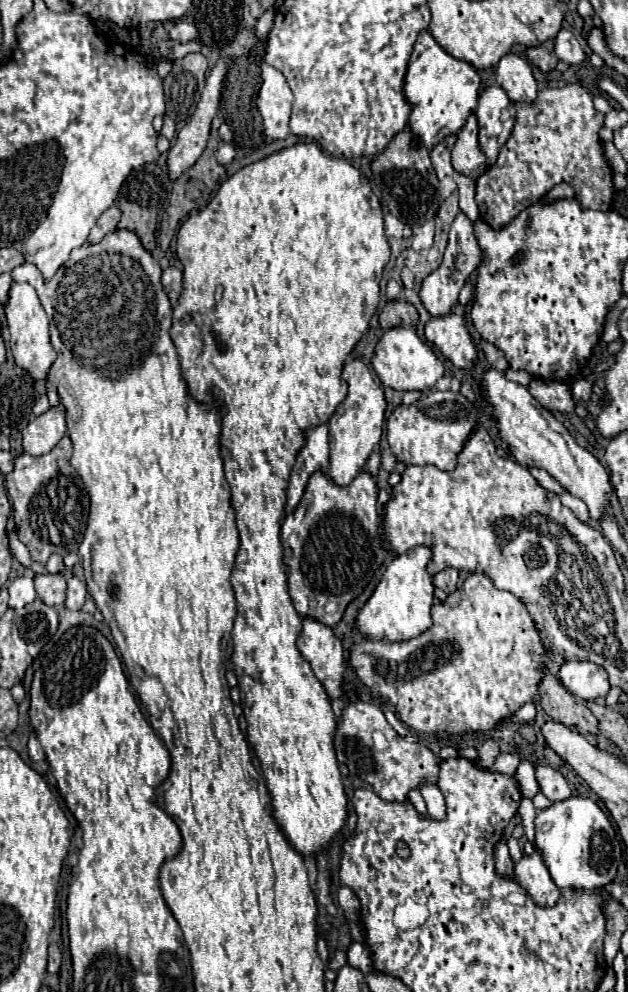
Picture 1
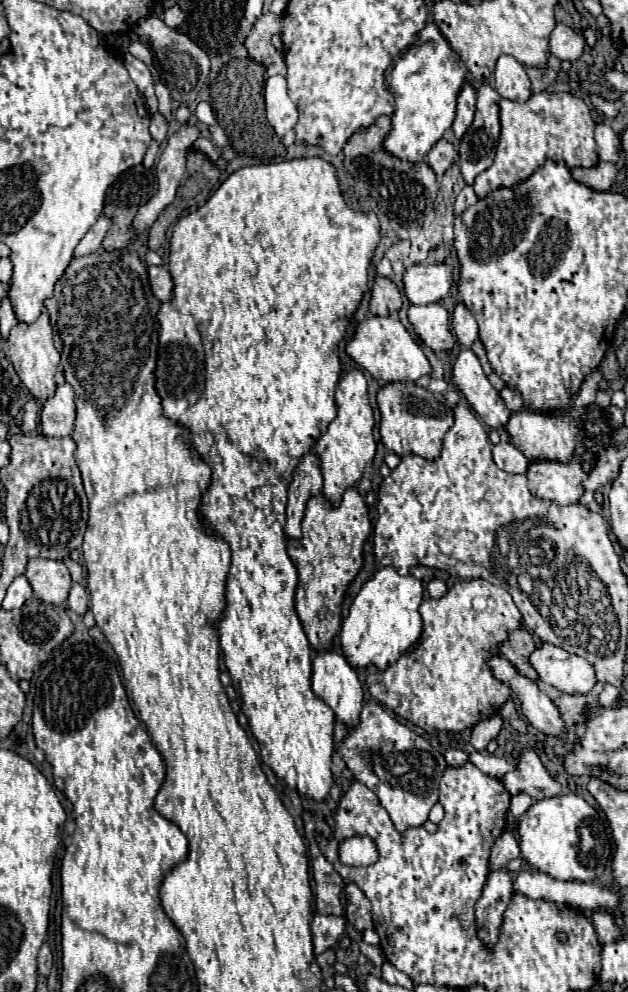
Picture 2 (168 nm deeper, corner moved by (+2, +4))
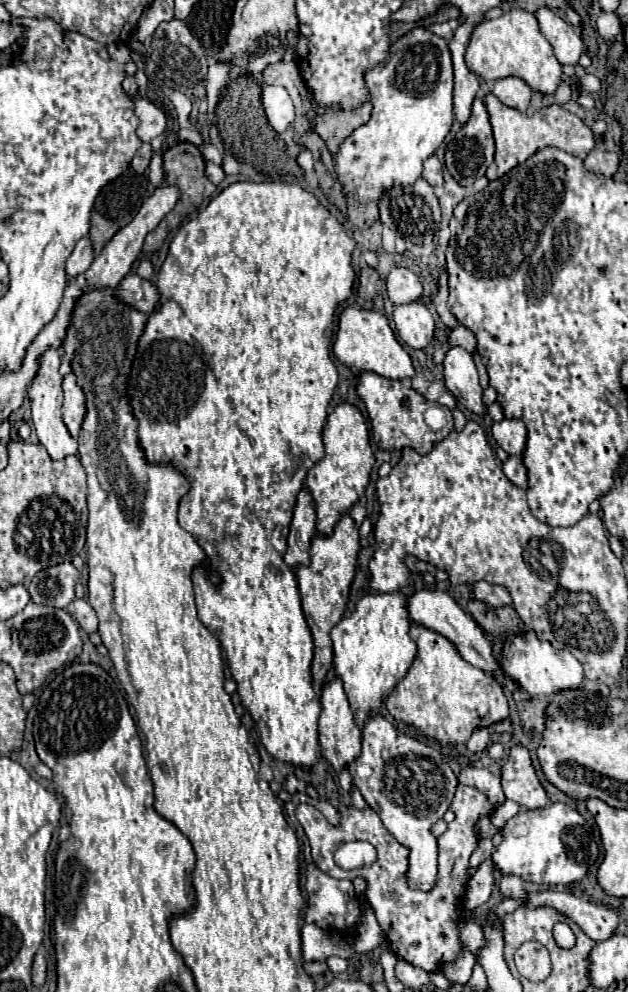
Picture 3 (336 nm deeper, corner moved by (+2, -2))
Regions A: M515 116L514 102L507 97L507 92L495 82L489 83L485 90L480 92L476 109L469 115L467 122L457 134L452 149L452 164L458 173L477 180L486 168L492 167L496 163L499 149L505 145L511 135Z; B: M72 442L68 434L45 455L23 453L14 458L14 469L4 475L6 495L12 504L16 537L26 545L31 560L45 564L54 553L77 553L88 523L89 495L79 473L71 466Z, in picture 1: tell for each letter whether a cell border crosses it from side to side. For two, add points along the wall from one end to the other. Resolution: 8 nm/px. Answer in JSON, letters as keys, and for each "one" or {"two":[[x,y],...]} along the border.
{"A":{"two":[[474,112],[473,114],[477,122],[478,147],[486,167]]},"B":"one"}

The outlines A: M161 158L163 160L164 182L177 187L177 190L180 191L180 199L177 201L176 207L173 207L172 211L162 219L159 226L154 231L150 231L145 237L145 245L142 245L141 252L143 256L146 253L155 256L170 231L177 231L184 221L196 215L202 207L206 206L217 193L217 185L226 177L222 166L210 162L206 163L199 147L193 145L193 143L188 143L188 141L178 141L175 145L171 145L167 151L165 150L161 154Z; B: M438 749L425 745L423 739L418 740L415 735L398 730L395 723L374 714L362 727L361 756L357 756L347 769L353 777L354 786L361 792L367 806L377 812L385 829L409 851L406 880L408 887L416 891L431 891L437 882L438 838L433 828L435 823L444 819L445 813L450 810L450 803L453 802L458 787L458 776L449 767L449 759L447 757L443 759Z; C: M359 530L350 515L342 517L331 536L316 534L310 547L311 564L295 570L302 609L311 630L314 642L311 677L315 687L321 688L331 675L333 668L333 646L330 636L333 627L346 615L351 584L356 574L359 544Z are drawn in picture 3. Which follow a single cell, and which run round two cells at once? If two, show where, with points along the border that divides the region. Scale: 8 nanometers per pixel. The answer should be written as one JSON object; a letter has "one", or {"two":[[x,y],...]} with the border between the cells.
{"A":{"two":[[206,163],[204,174],[216,186]]},"B":"one","C":"one"}

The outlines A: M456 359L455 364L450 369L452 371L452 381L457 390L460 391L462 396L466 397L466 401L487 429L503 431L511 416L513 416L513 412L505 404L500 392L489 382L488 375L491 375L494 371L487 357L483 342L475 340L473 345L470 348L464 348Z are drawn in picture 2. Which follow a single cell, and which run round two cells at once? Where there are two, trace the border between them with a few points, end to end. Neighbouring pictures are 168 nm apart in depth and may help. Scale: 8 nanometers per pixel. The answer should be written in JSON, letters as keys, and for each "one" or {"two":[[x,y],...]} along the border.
{"A":{"two":[[469,348],[477,357],[483,372],[487,376]]}}

